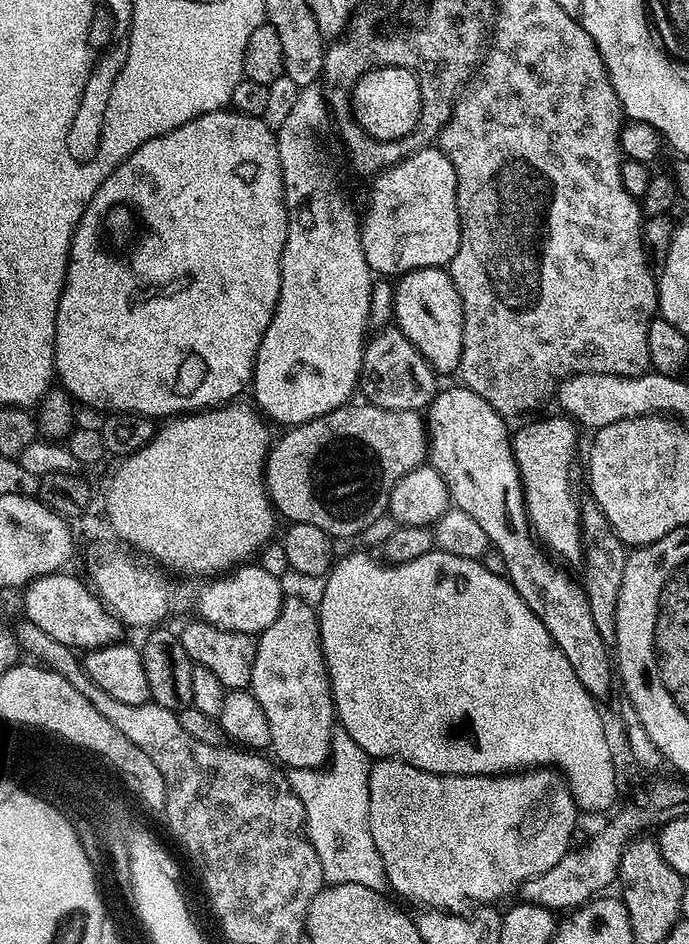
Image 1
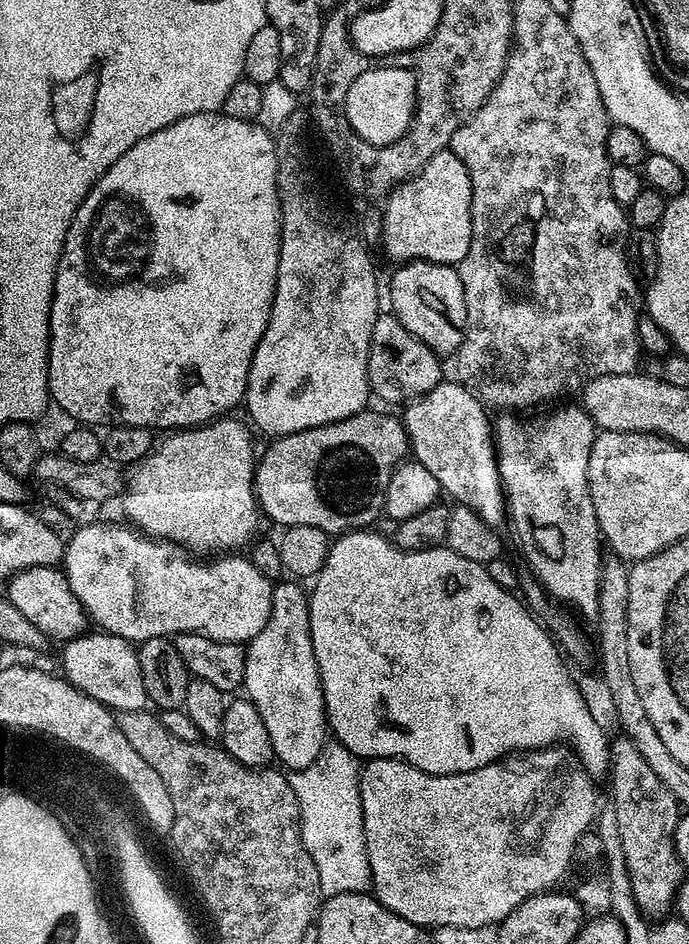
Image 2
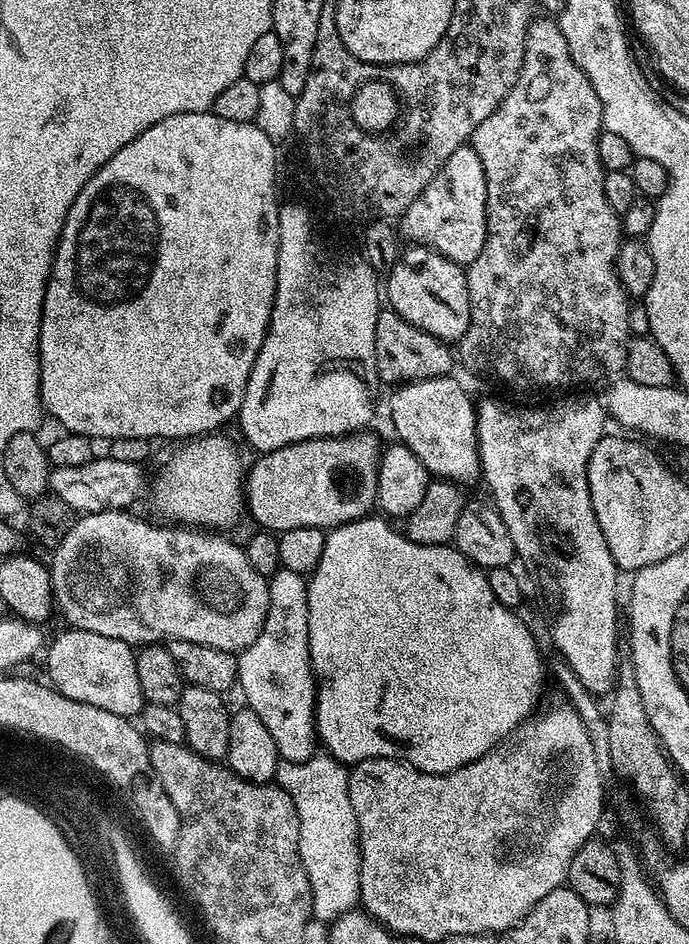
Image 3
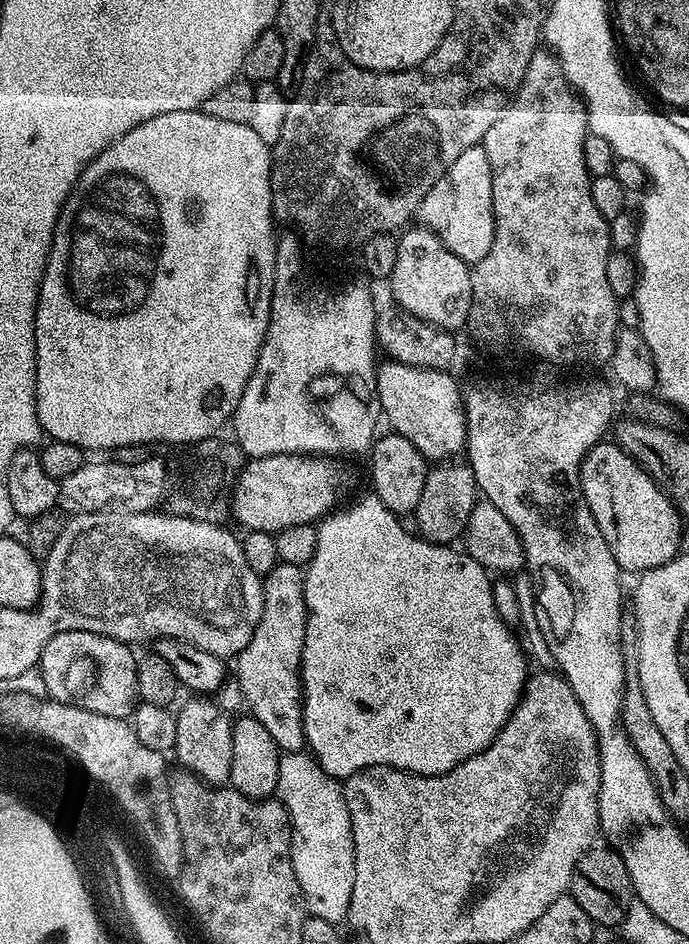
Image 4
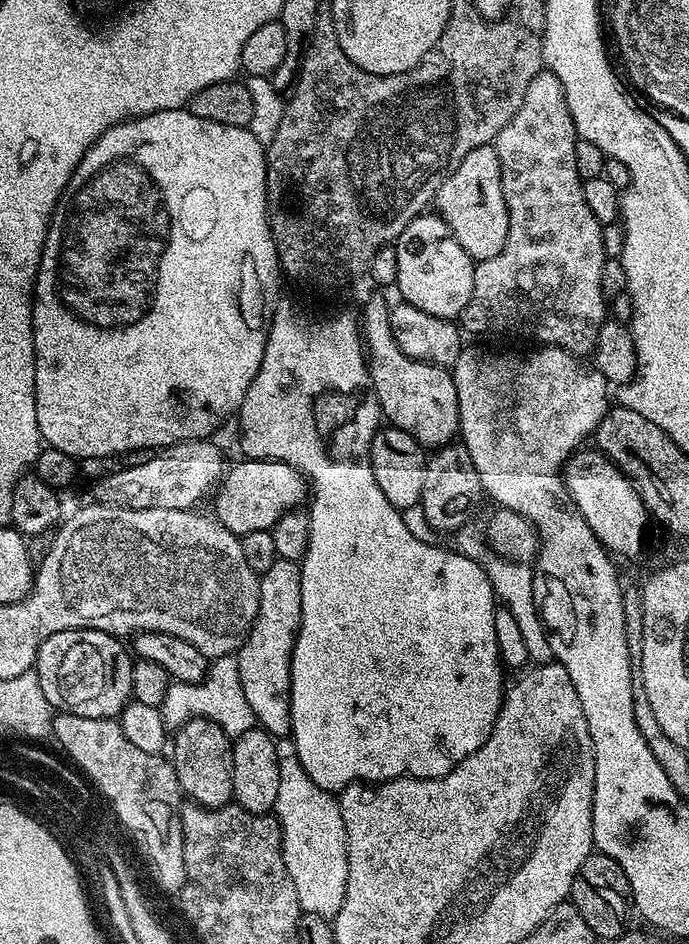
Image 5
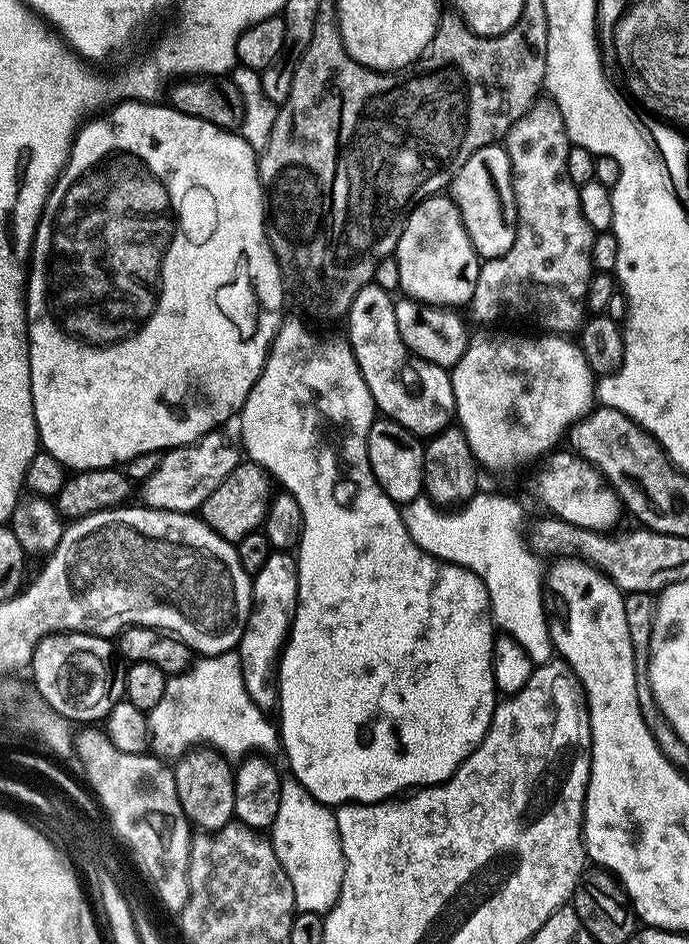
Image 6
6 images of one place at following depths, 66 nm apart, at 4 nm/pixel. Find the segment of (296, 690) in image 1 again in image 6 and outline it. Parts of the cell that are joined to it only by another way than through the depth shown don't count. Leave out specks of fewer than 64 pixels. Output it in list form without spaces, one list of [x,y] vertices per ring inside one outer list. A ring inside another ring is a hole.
[[[272,550],[262,569],[252,576],[252,613],[238,645],[242,677],[250,698],[263,710],[275,709],[280,699],[278,665],[298,602],[298,566],[288,550]]]

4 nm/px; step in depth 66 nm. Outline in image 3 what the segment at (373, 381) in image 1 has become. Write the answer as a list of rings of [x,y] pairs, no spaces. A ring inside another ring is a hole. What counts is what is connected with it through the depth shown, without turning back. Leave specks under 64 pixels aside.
[[[381,307],[378,314],[378,326],[374,330],[374,346],[376,347],[376,375],[388,386],[399,386],[410,380],[425,380],[435,376],[447,376],[453,371],[454,352],[447,343],[434,334],[426,334],[418,326],[410,326],[406,318],[402,318],[390,307]]]

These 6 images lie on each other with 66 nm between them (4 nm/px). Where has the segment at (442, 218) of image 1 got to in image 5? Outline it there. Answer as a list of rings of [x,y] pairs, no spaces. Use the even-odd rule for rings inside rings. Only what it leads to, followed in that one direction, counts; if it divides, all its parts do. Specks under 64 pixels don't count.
[[[492,144],[478,146],[462,158],[460,165],[436,191],[434,208],[450,226],[458,246],[462,246],[473,261],[489,260],[498,254],[498,250],[502,250],[508,233],[508,211],[506,198],[502,194],[498,154]]]

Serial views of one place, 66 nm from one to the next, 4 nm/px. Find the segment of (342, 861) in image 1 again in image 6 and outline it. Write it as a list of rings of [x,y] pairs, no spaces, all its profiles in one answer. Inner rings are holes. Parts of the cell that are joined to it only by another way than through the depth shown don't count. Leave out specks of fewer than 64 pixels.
[[[281,779],[278,814],[270,829],[270,839],[274,854],[278,854],[278,862],[282,862],[282,870],[286,870],[290,878],[290,886],[294,886],[296,912],[327,914],[338,902],[344,873],[335,811],[314,799],[296,779]]]

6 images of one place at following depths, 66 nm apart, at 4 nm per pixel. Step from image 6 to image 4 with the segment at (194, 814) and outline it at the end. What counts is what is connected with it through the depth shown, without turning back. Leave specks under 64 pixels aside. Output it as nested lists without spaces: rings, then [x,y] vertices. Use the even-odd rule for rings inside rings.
[[[204,694],[187,697],[181,708],[175,709],[178,738],[174,757],[181,769],[192,772],[205,784],[224,786],[232,779],[230,762],[234,759],[234,738],[232,737],[233,717],[220,707],[215,699]]]

